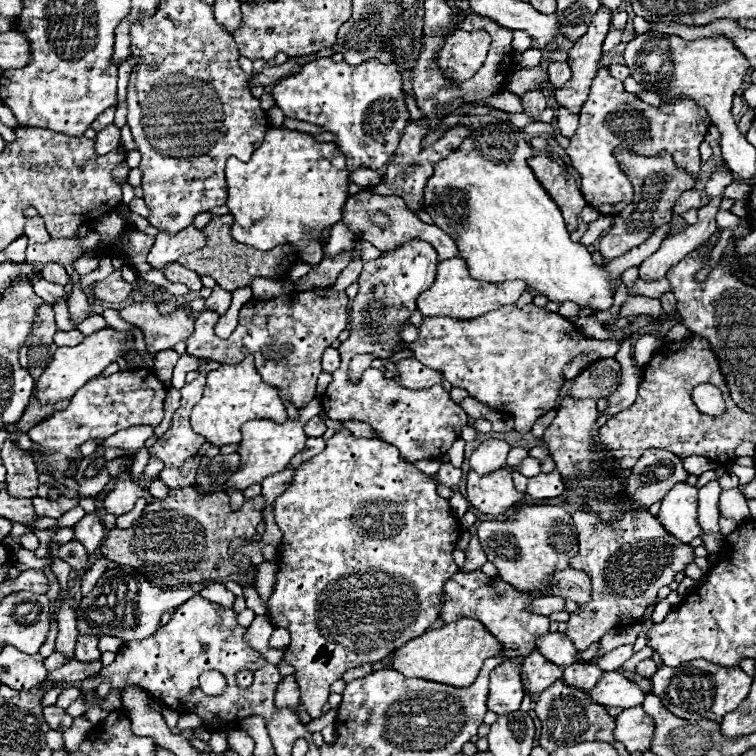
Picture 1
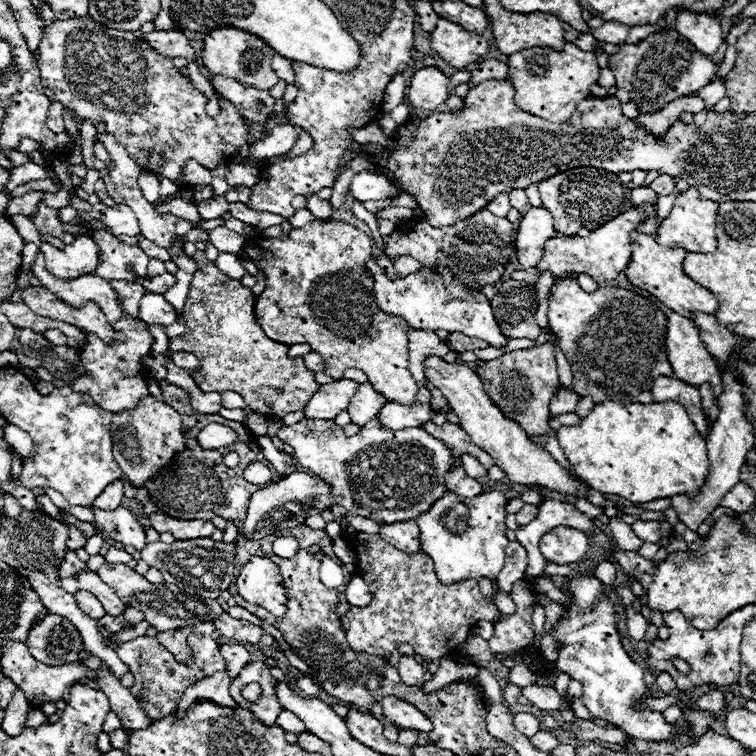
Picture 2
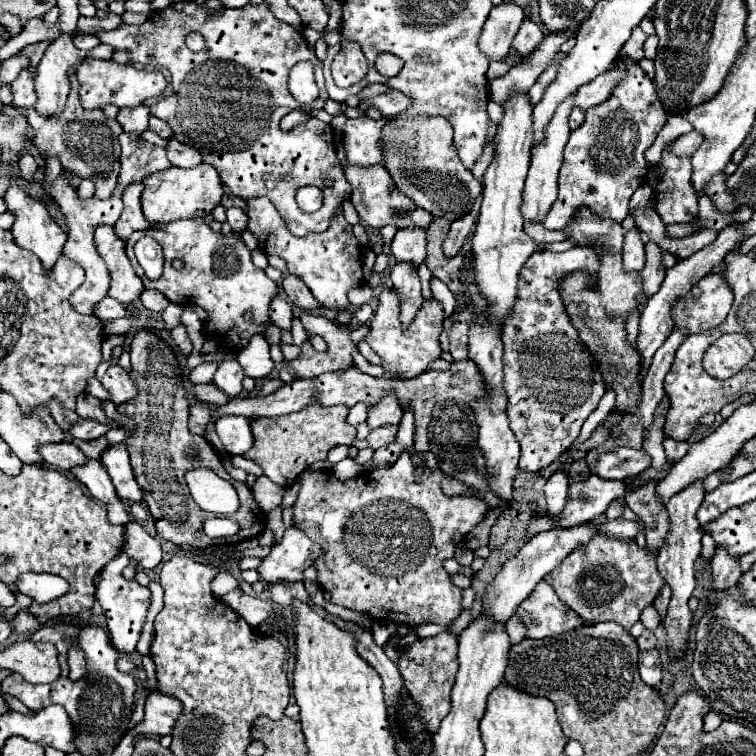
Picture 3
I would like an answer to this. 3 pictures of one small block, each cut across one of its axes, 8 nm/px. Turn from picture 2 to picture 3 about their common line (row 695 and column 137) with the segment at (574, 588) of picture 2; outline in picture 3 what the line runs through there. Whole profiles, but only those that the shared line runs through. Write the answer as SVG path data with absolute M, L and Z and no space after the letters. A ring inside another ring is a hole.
M120 552L112 562L108 562L104 566L104 570L100 572L100 584L96 586L96 598L104 610L106 622L108 622L108 630L112 634L112 644L116 646L116 650L130 654L136 650L136 644L142 636L142 628L146 622L146 614L150 608L150 590L140 586L136 580L126 580L122 578L122 570L126 568L126 552Z

